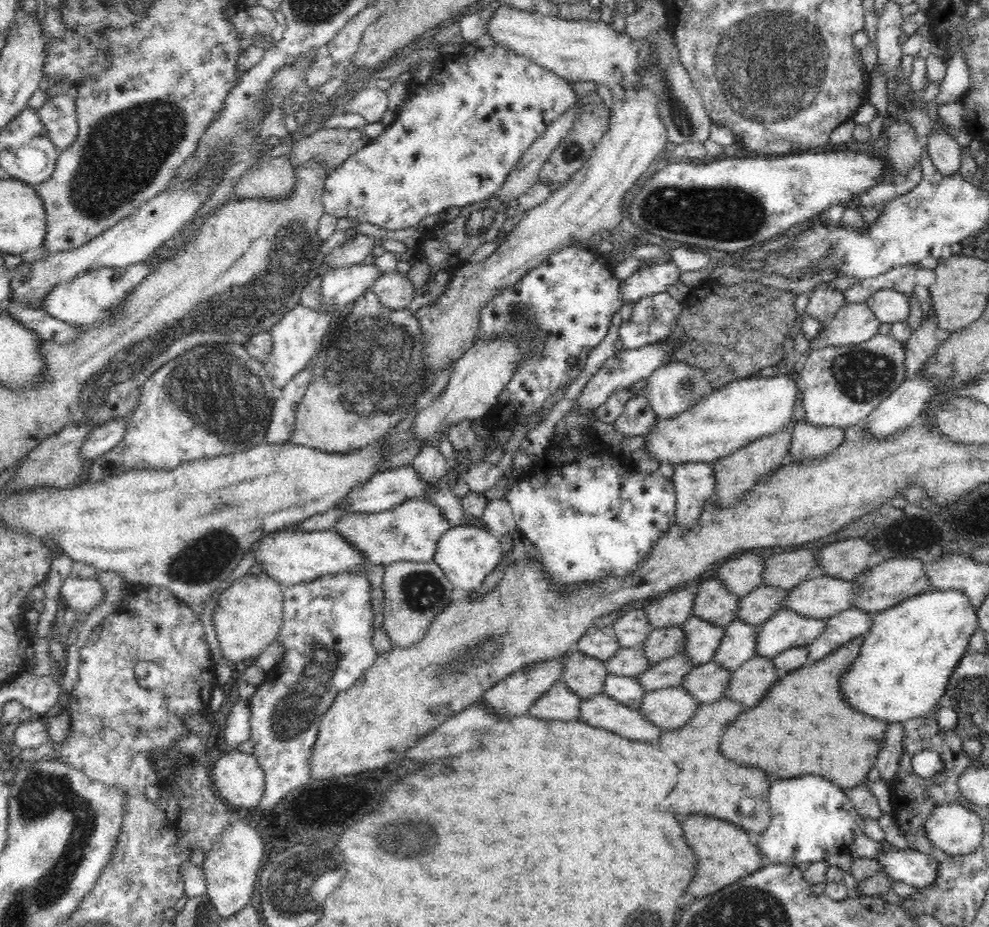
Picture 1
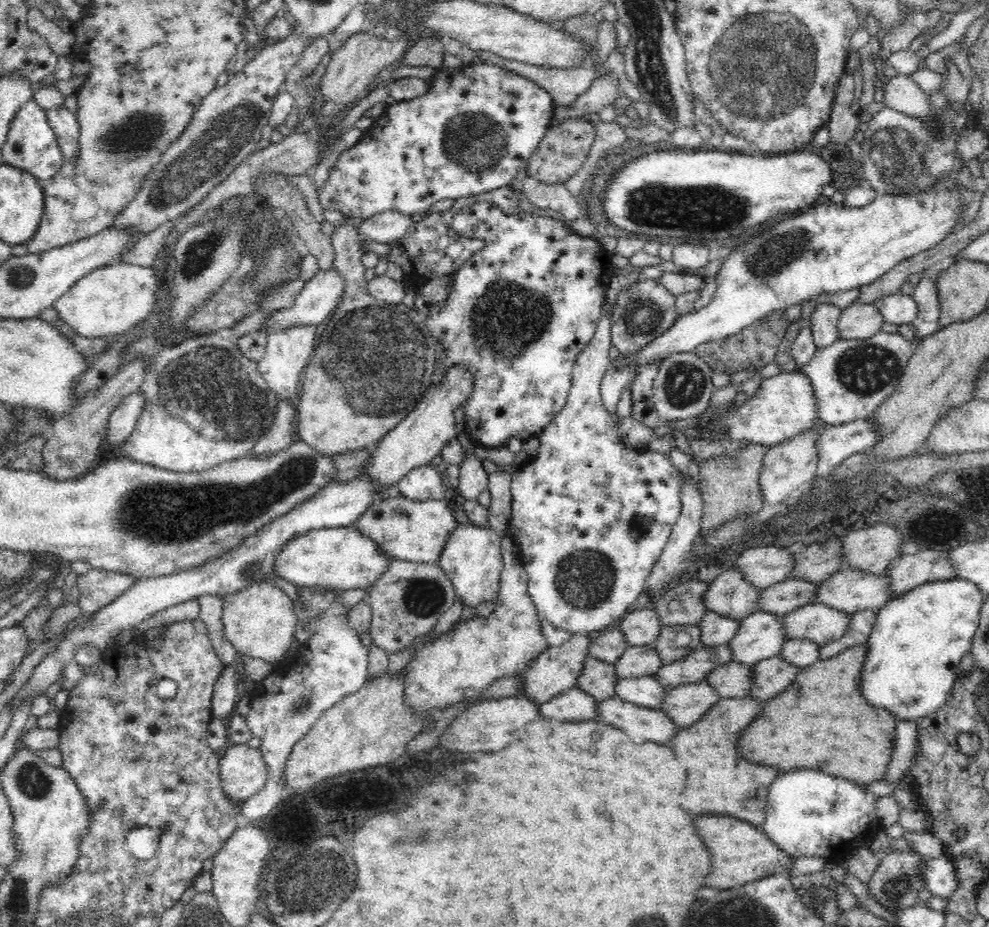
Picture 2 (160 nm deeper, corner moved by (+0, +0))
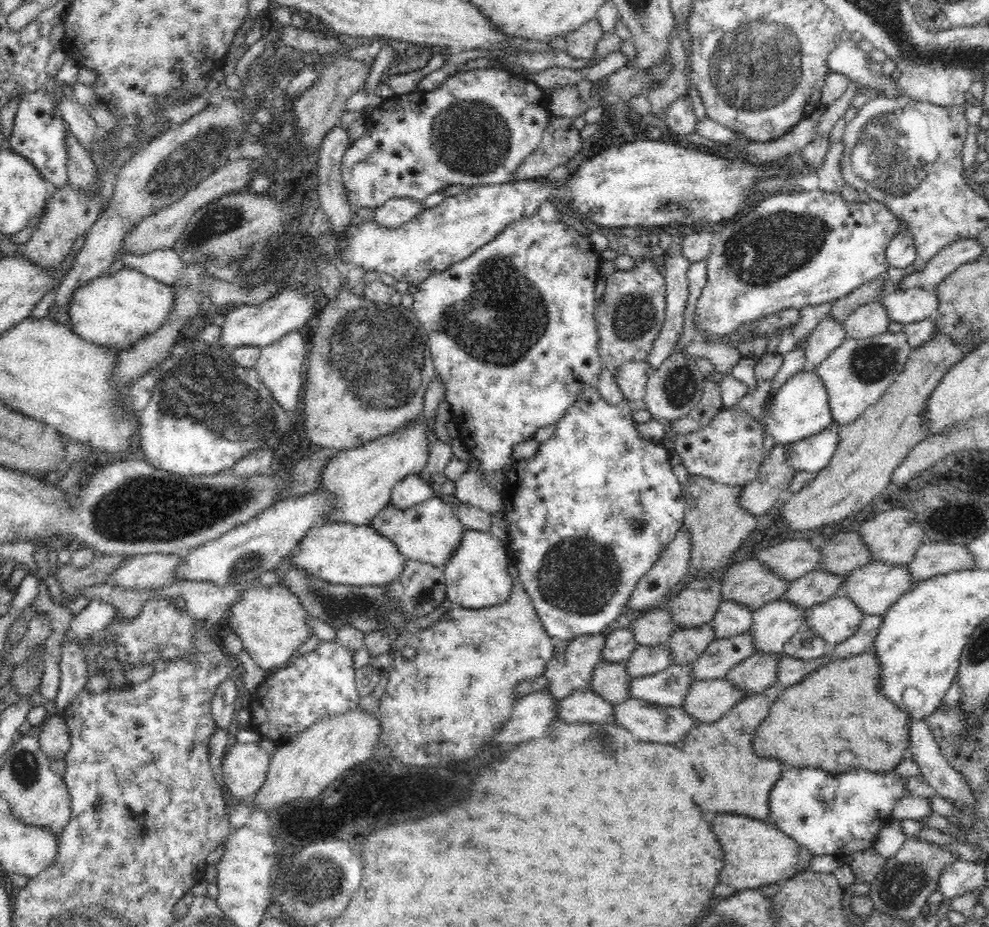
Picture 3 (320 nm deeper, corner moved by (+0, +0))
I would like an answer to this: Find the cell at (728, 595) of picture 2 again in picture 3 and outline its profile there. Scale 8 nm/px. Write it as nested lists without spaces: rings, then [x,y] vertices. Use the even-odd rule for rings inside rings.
[[[754,558],[729,564],[722,581],[722,600],[742,603],[752,612],[763,604],[782,599],[791,584]]]

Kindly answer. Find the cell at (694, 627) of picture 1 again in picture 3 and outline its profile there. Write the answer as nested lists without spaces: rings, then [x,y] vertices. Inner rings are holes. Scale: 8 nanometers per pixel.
[[[722,600],[712,620],[716,638],[727,639],[750,630],[754,624],[752,609],[732,600]]]

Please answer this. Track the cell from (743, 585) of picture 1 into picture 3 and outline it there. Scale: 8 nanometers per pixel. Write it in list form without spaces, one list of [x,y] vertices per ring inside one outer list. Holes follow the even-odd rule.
[[[802,538],[802,540],[786,540],[772,548],[761,550],[754,554],[754,559],[760,559],[777,576],[792,582],[818,569],[822,556],[819,548],[812,546],[808,538]]]

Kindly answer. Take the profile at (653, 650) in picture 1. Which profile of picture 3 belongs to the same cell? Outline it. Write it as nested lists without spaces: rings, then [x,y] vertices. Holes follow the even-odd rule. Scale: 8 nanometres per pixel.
[[[712,623],[697,627],[678,627],[677,625],[666,646],[671,651],[674,664],[694,664],[716,639]]]

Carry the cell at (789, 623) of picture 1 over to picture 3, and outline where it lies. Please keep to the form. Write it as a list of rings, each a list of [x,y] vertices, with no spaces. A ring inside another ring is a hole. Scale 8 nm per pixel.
[[[841,594],[814,605],[804,615],[805,624],[831,648],[850,638],[866,614],[850,597]]]

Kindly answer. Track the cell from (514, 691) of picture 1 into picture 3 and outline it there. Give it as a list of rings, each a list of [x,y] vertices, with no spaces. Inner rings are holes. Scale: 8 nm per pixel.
[[[603,633],[578,636],[566,646],[562,655],[548,662],[544,677],[548,679],[550,695],[556,702],[568,698],[574,691],[590,687],[592,672],[602,662],[602,649],[607,637]]]

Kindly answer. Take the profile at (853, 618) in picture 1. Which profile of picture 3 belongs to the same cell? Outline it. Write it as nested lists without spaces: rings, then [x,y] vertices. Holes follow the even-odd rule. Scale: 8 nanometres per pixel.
[[[865,615],[864,620],[860,622],[860,626],[856,628],[856,632],[850,638],[829,648],[829,651],[832,652],[831,659],[838,661],[866,652],[874,652],[874,644],[876,644],[876,636],[878,636],[882,618],[883,615]]]

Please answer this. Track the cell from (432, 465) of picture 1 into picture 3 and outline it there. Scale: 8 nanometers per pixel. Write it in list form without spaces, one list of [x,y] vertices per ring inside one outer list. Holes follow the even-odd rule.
[[[419,474],[408,475],[393,486],[388,506],[408,509],[436,496],[434,493],[437,492],[434,492]]]

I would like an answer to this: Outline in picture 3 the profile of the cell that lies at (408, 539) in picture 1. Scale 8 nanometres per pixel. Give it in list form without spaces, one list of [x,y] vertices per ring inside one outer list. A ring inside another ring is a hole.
[[[438,496],[404,510],[386,506],[375,517],[370,527],[392,540],[407,560],[417,560],[438,568],[444,568],[452,552],[461,546],[466,532],[457,518],[455,506],[445,504]]]

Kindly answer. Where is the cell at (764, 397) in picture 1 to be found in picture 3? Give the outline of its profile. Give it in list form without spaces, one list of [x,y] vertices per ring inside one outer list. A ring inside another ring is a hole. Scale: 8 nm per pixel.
[[[806,368],[795,372],[780,386],[767,403],[764,419],[760,422],[762,432],[769,432],[776,445],[789,445],[804,440],[826,430],[832,423],[834,419],[830,413],[826,385],[816,370],[809,371]]]

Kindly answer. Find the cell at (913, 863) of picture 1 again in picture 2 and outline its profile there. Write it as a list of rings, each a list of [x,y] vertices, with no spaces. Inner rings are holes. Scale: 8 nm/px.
[[[950,857],[927,859],[922,868],[924,886],[932,892],[933,896],[948,898],[958,888],[958,875],[954,861]]]

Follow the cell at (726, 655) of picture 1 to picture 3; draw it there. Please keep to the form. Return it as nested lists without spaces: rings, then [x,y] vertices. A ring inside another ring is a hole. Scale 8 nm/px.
[[[784,599],[757,608],[752,614],[754,624],[748,630],[754,637],[757,652],[783,655],[784,643],[806,623],[807,610]]]

